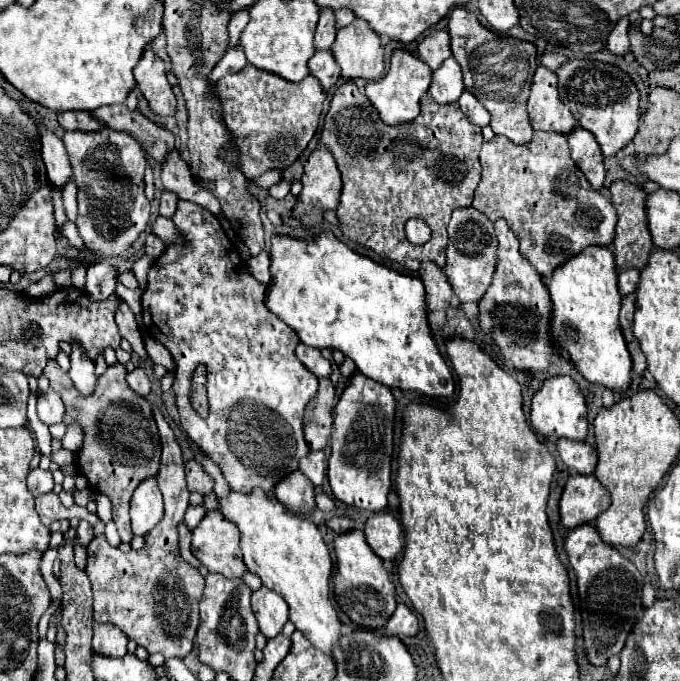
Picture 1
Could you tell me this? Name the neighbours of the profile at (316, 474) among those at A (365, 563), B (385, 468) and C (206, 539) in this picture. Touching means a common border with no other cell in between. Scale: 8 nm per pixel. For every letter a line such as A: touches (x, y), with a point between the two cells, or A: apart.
A: apart
B: touches (326, 467)
C: apart

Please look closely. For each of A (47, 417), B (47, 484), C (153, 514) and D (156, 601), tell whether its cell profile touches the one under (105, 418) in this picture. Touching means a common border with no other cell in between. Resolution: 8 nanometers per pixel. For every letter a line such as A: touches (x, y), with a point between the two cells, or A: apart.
A: touches (61, 400)
B: apart
C: touches (130, 503)
D: touches (159, 440)

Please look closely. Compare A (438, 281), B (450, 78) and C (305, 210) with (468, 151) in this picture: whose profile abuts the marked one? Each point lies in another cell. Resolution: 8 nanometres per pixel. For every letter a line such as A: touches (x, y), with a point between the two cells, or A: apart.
A: touches (429, 260)
B: touches (438, 102)
C: touches (338, 169)

